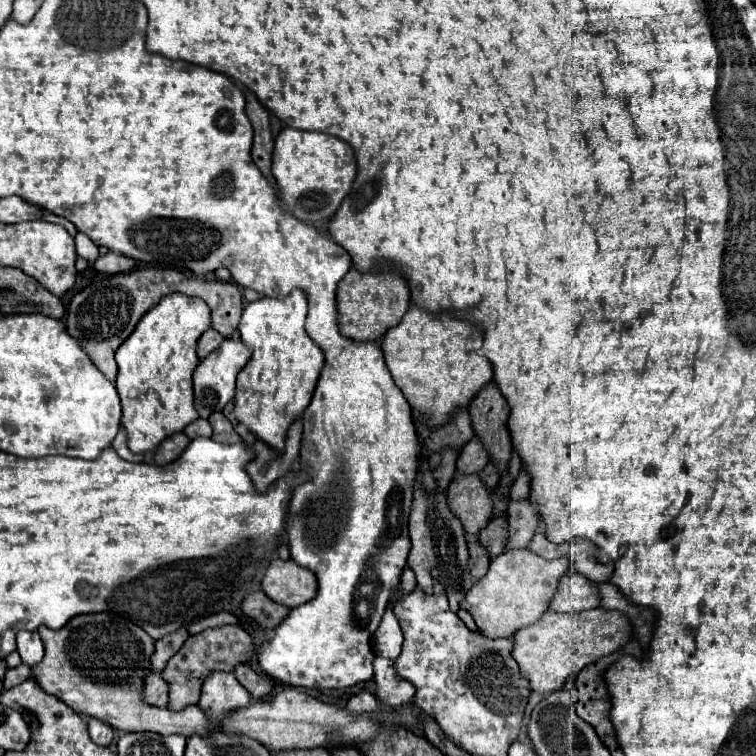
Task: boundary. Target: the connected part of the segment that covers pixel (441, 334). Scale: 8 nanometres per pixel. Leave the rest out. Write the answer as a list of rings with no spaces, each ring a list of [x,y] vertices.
[[[412,305],[404,319],[386,331],[380,349],[386,365],[412,407],[412,417],[428,427],[438,427],[452,417],[454,411],[468,407],[472,397],[492,381],[492,365],[478,353],[482,333],[460,319],[438,319]]]

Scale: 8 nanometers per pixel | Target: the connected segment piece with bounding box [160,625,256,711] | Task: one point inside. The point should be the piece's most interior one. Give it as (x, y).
(220, 649)

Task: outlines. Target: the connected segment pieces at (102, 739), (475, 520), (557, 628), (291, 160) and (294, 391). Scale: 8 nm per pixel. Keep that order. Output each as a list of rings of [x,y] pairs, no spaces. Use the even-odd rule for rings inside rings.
[[[90,719],[88,721],[88,731],[90,731],[90,739],[96,743],[96,745],[110,745],[112,739],[114,739],[114,731],[108,723],[100,721],[100,719]]]
[[[456,475],[448,487],[448,507],[460,519],[464,533],[478,533],[492,519],[490,491],[478,475]]]
[[[600,607],[576,615],[546,611],[534,625],[518,629],[518,633],[514,635],[512,657],[520,667],[520,675],[530,681],[532,691],[552,693],[562,689],[568,677],[578,671],[574,655],[578,655],[578,659],[582,655],[582,667],[586,667],[622,647],[630,635],[632,633],[626,615],[622,615],[620,611],[604,611]]]
[[[284,127],[274,141],[272,175],[276,179],[280,207],[300,221],[314,223],[320,219],[330,219],[348,195],[356,177],[356,157],[352,147],[338,137]]]
[[[294,289],[284,299],[258,299],[250,303],[240,319],[240,337],[254,349],[246,367],[238,373],[234,415],[252,435],[272,447],[276,453],[284,451],[288,427],[310,405],[318,375],[324,367],[322,349],[304,331],[306,297]]]

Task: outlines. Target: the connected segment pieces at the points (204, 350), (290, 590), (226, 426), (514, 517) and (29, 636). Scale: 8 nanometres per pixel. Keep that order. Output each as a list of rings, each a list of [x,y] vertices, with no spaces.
[[[208,329],[202,333],[202,337],[198,339],[198,345],[196,345],[196,353],[198,353],[198,359],[204,359],[206,355],[210,355],[220,343],[224,341],[224,337],[220,333],[216,333],[214,329]]]
[[[276,559],[262,577],[262,589],[276,603],[294,609],[316,597],[318,581],[310,569],[300,567],[294,561]]]
[[[214,413],[210,417],[210,425],[214,427],[214,433],[212,433],[214,441],[220,441],[220,443],[240,443],[242,441],[238,433],[234,431],[234,427],[230,425],[230,421],[222,413]]]
[[[510,501],[508,507],[508,543],[506,551],[526,549],[536,533],[540,515],[530,501]]]
[[[20,631],[18,637],[16,637],[16,649],[22,657],[22,663],[26,665],[36,665],[42,661],[44,657],[44,645],[42,645],[42,639],[38,635],[38,631]]]

